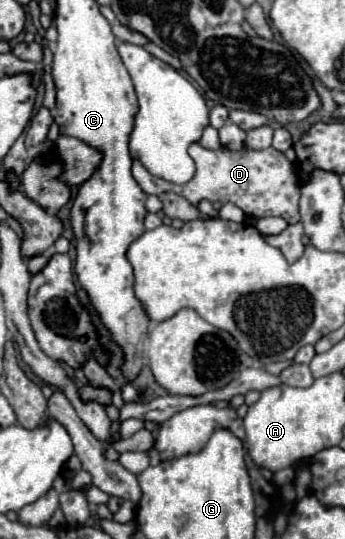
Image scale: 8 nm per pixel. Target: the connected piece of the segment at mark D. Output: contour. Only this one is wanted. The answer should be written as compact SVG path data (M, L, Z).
M191 144L189 154L195 160L197 172L185 186L175 186L171 182L155 178L137 160L133 162L133 176L139 182L139 186L143 188L143 192L147 192L147 194L175 192L179 196L185 196L191 204L197 204L203 198L207 198L211 202L233 202L245 214L255 216L255 218L281 216L289 224L299 222L299 178L293 170L293 164L279 150L275 150L275 148L265 148L265 150L241 148L239 152L233 152L227 148L207 150L201 144Z

